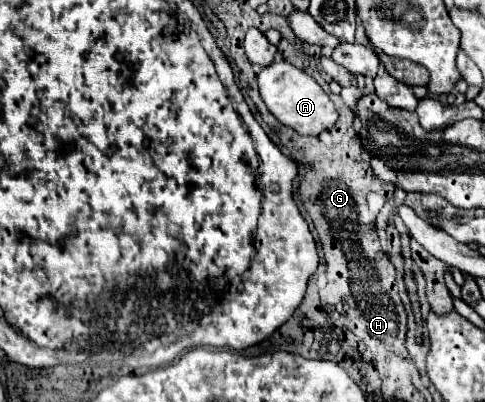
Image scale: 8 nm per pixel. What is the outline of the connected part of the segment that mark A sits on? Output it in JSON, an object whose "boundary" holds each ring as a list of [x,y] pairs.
{"boundary":[[[277,59],[269,67],[265,67],[257,75],[259,93],[267,105],[267,109],[287,127],[293,127],[299,135],[311,135],[319,137],[319,133],[329,131],[337,123],[337,109],[327,97],[327,93],[317,85],[313,77],[309,77],[305,71],[293,67],[291,63]]]}

